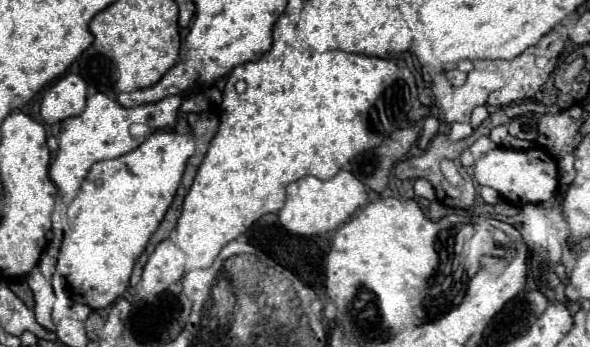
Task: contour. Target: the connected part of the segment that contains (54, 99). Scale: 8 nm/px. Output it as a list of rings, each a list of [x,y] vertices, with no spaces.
[[[78,74],[60,76],[42,98],[40,115],[46,124],[61,122],[82,114],[86,108],[88,86]]]

